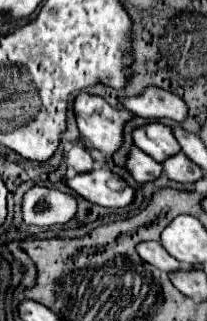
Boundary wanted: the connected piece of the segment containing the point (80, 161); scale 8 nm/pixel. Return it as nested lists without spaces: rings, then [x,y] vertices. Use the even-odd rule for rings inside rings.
[[[75,144],[67,152],[67,164],[71,168],[75,168],[79,174],[85,174],[85,172],[93,170],[93,158],[91,158],[91,154],[83,146],[79,146],[79,144]]]

